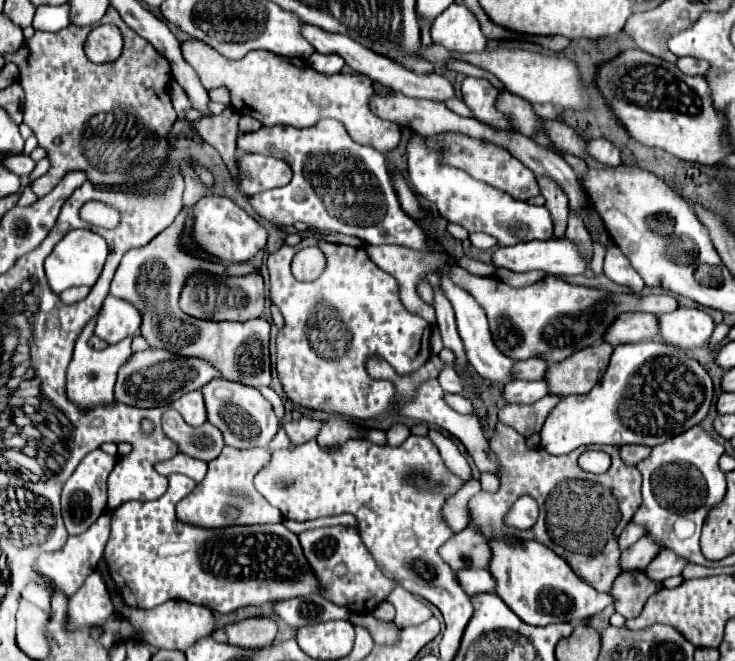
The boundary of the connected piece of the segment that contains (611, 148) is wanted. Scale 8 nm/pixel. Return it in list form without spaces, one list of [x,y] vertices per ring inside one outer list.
[[[607,139],[587,141],[585,155],[589,155],[595,161],[599,161],[601,165],[609,165],[609,167],[621,165],[621,153],[619,153],[619,149],[611,141],[607,141]]]

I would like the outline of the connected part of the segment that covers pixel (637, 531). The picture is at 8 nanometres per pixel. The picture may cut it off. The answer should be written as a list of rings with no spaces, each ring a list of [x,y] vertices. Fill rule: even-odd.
[[[629,523],[627,527],[625,527],[625,531],[621,533],[621,539],[619,539],[619,547],[621,547],[621,551],[625,551],[627,547],[631,547],[637,539],[641,539],[643,537],[643,527],[639,527],[639,525],[633,525],[633,523]]]

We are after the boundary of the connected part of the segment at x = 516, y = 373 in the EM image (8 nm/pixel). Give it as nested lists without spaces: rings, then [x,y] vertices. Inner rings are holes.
[[[527,359],[513,363],[513,379],[537,381],[545,375],[545,371],[547,371],[547,363],[541,359]]]

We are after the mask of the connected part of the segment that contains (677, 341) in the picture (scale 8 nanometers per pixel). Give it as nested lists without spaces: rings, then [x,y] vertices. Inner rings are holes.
[[[675,309],[673,313],[659,315],[661,319],[661,335],[667,343],[677,345],[681,349],[695,349],[707,343],[711,337],[715,323],[711,315],[701,309]]]

